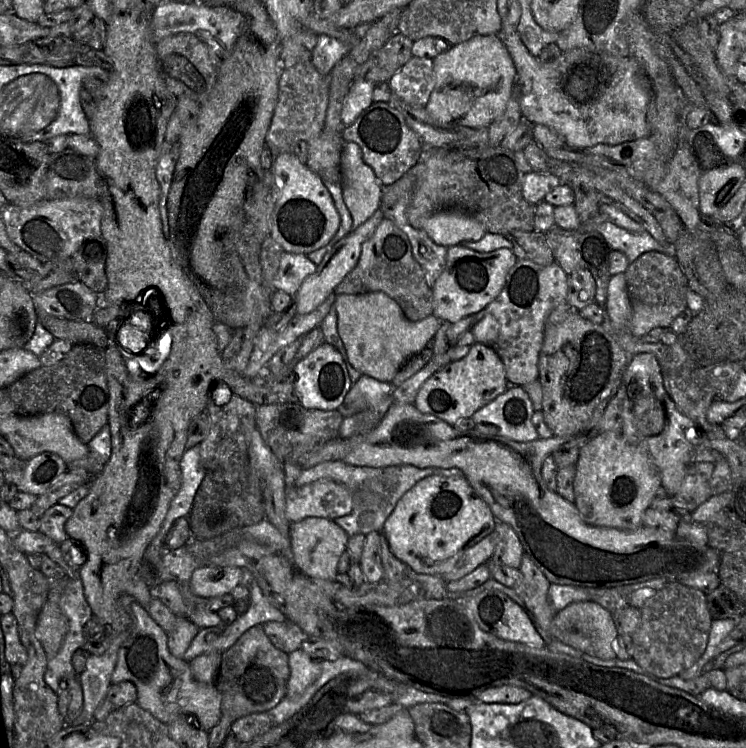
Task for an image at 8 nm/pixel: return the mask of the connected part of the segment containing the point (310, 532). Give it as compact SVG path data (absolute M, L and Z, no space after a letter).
M307 517L290 523L291 561L295 568L310 579L335 581L341 555L347 549L349 536L334 520Z

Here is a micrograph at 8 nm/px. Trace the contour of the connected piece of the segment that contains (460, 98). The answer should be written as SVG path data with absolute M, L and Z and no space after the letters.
M497 35L475 36L433 59L434 89L425 109L439 123L471 129L487 127L505 110L515 90L516 69Z

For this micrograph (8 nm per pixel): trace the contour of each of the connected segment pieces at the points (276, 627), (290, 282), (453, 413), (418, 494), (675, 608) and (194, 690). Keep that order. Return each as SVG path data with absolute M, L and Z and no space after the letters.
M290 620L271 621L262 625L271 643L279 650L289 654L299 648L309 636Z
M282 252L279 266L271 280L273 290L282 290L294 297L304 279L317 269L306 254Z
M475 342L465 357L451 361L424 382L413 405L422 413L454 426L461 419L470 418L507 389L505 368L499 356L488 346Z
M430 475L399 499L383 532L392 553L405 565L420 574L443 576L467 549L494 530L496 521L465 477Z
M669 581L649 597L640 608L640 622L632 634L632 659L644 670L659 678L679 675L690 668L703 654L707 646L713 620L706 603L706 594L678 581Z
M138 602L130 605L135 624L129 635L121 643L111 684L131 682L136 687L138 704L162 723L169 723L179 716L188 717L188 722L196 728L209 731L221 717L221 697L215 684L196 681L189 662L175 658L167 645L167 633L150 617Z

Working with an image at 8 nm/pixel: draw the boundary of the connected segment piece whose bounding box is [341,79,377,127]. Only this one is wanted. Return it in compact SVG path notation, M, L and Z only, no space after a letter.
M358 79L352 82L341 110L341 121L345 127L352 125L360 113L373 104L376 84Z

